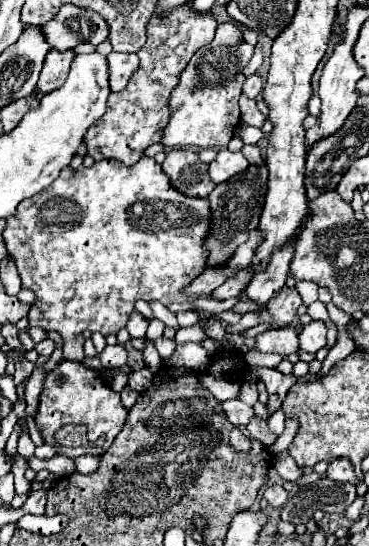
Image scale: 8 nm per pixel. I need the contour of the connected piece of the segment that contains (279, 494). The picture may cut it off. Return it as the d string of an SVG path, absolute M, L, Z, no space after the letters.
M269 485L263 491L263 499L267 499L267 503L275 509L279 509L285 501L287 501L287 491L281 485Z

